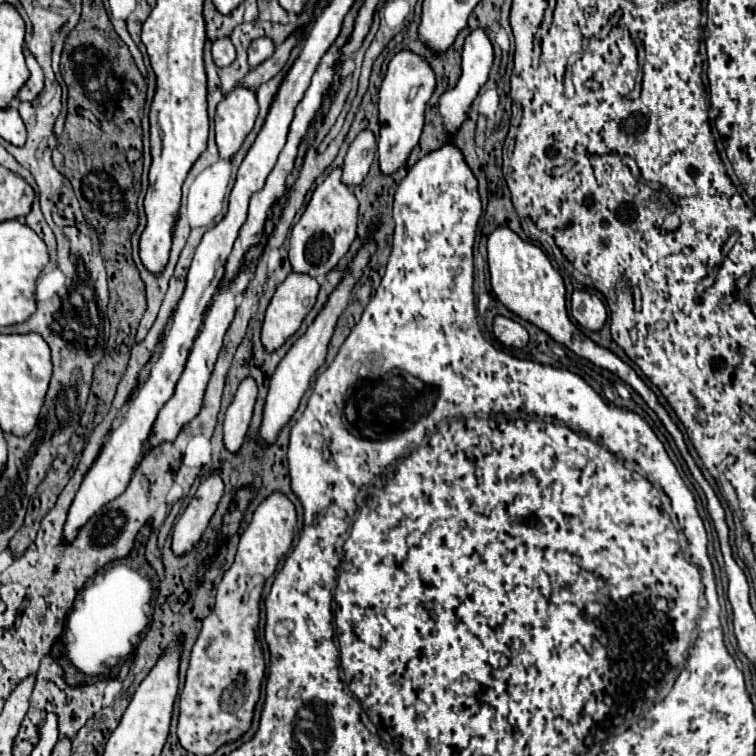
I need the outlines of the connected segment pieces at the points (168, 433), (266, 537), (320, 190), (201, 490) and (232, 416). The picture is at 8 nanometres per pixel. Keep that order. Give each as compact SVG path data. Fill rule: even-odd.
M262 239L262 243L258 243L256 249L252 249L252 261L248 261L248 269L244 269L244 273L240 273L240 277L236 277L236 285L232 285L232 289L224 289L224 293L216 293L216 297L214 297L214 301L212 301L212 309L208 311L208 315L206 315L206 319L204 319L204 327L200 329L200 333L198 333L198 337L196 337L196 341L194 341L194 345L192 345L192 349L190 349L190 355L188 355L184 373L182 373L180 379L178 379L176 391L174 391L172 399L170 399L170 401L162 407L162 411L158 413L158 419L156 419L156 423L154 423L154 427L152 427L152 433L150 433L150 437L146 439L146 443L144 443L144 453L160 447L162 443L174 441L174 439L178 437L180 429L198 415L198 411L200 411L200 407L202 407L202 397L204 397L206 385L208 385L208 381L210 381L210 375L212 375L212 369L214 369L214 363L216 363L216 357L218 357L218 353L220 353L220 349L222 349L224 333L226 333L226 329L228 329L228 325L232 323L232 317L234 317L234 313L236 313L236 303L234 303L234 299L236 299L238 293L244 293L248 281L252 279L252 273L254 273L254 267L256 267L256 263L258 263L258 257L260 257L260 253L262 253L264 241L266 241L266 239Z
M276 491L256 507L250 525L240 535L236 559L218 587L216 607L202 621L202 631L192 647L186 685L180 695L178 739L190 753L214 753L222 743L238 739L250 727L264 679L264 655L256 635L264 589L262 581L274 575L280 559L292 547L294 531L296 507L284 493ZM256 577L260 583L250 587L248 583Z
M340 167L330 171L330 175L314 189L310 203L290 231L288 257L296 273L312 273L316 279L324 277L348 253L348 247L356 237L358 199L352 189L340 181L340 175Z
M216 469L216 471L212 471L210 477L206 477L200 483L190 505L186 507L186 511L174 525L172 551L176 555L188 553L200 541L202 533L206 531L206 527L210 523L210 517L214 515L214 511L218 507L222 493L224 493L224 483L222 483L220 471Z
M246 377L228 411L226 411L226 417L224 417L224 443L226 443L226 449L230 453L236 453L244 441L244 435L246 435L246 429L250 425L250 419L252 419L252 409L254 409L254 403L256 403L256 381L252 377Z

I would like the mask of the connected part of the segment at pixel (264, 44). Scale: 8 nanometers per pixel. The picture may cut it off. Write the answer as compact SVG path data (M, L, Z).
M258 37L250 43L248 47L248 63L250 67L260 65L262 61L266 61L270 55L274 53L274 43L268 37Z

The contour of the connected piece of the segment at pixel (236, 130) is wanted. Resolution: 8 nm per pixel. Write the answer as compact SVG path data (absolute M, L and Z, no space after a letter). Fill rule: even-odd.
M236 85L216 107L216 143L222 159L232 159L252 131L258 115L256 91Z

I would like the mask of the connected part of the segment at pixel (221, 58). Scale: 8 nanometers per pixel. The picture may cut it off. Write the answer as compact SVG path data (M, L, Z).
M222 37L212 43L212 57L218 67L226 67L236 59L236 49L234 49L230 37Z

